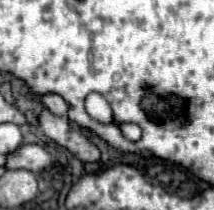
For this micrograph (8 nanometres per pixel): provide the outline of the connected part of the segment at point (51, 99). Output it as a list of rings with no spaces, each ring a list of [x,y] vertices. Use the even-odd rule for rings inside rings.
[[[45,94],[45,96],[41,98],[41,104],[43,104],[49,112],[53,112],[53,114],[57,114],[57,116],[65,116],[67,110],[69,110],[69,106],[65,104],[65,100],[63,100],[59,94]]]

